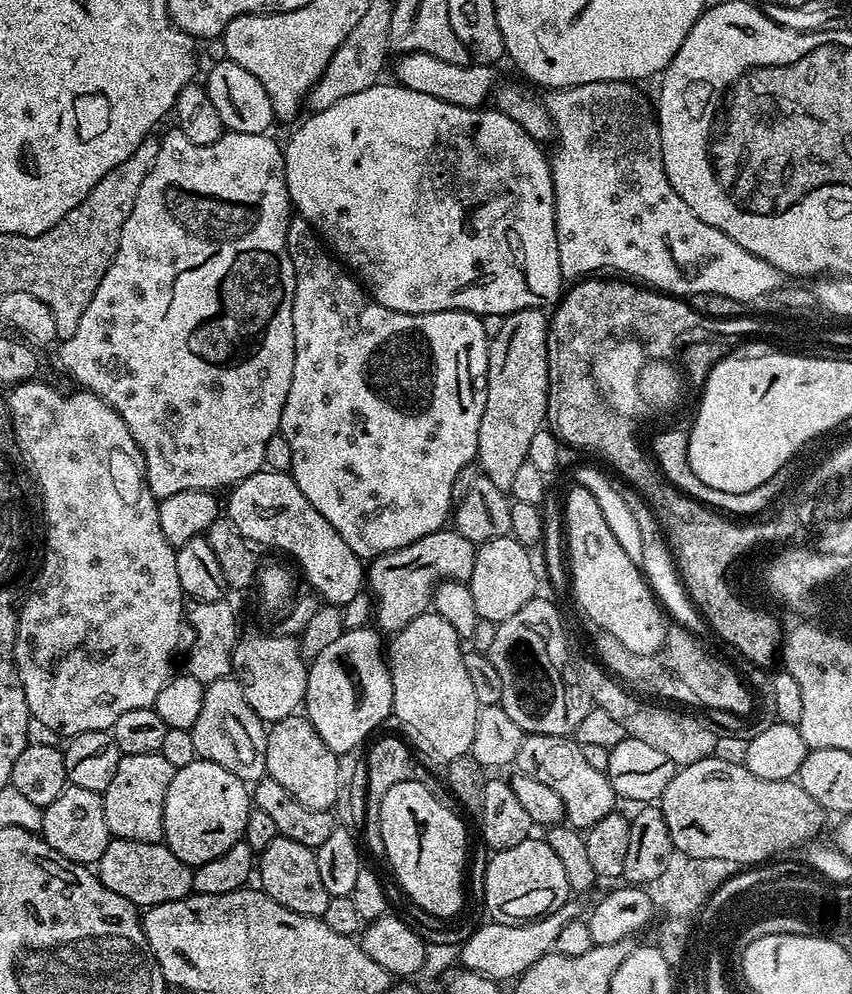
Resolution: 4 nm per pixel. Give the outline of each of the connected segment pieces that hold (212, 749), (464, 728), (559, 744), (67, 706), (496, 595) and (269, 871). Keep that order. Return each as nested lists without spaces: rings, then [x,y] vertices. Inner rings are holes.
[[[234,678],[210,682],[204,690],[202,711],[198,713],[198,722],[190,730],[194,738],[194,750],[201,760],[209,760],[222,770],[230,770],[239,780],[255,782],[266,775],[266,738],[268,728],[265,721],[250,710],[242,694],[242,686]]]
[[[429,610],[403,625],[391,640],[386,648],[386,659],[392,675],[392,716],[400,719],[434,755],[441,756],[444,762],[471,753],[474,722],[482,706],[474,694],[470,674],[466,674],[466,652],[465,649],[460,649],[462,637],[450,622],[446,622],[437,612]]]
[[[554,734],[525,735],[522,747],[518,749],[518,758],[514,765],[521,776],[535,778],[536,781],[550,786],[564,803],[564,815],[567,823],[577,830],[593,828],[606,814],[610,814],[618,804],[618,797],[610,786],[607,775],[593,770],[586,762],[583,747],[575,739]]]
[[[39,379],[29,380],[26,384],[17,384],[8,396],[6,412],[12,418],[12,431],[16,435],[21,459],[29,473],[34,477],[42,499],[42,514],[46,523],[46,551],[35,577],[36,585],[32,593],[21,603],[16,617],[16,669],[26,694],[26,702],[31,719],[50,726],[62,738],[71,738],[79,732],[107,732],[129,710],[151,708],[156,703],[162,686],[174,675],[172,663],[176,655],[187,653],[194,642],[194,630],[186,619],[186,597],[178,582],[176,549],[166,542],[162,526],[158,520],[160,505],[144,477],[144,455],[134,442],[126,422],[100,396],[87,390],[75,390],[69,396],[63,396],[56,388],[40,384]]]
[[[511,535],[490,539],[477,547],[474,571],[468,585],[480,620],[500,623],[516,614],[535,597],[536,574],[531,556],[531,551]]]
[[[277,834],[274,842],[266,846],[258,856],[259,887],[274,902],[286,906],[286,910],[294,910],[294,914],[322,918],[326,914],[326,905],[330,896],[318,870],[316,853],[311,848],[302,846],[302,842],[290,842],[290,838]]]

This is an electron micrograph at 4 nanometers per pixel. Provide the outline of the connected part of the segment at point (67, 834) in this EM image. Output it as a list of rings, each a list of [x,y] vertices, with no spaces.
[[[71,786],[62,790],[48,808],[43,809],[39,835],[62,858],[70,858],[75,864],[94,866],[106,854],[106,846],[110,839],[106,826],[106,810],[103,795],[94,790],[82,790]]]

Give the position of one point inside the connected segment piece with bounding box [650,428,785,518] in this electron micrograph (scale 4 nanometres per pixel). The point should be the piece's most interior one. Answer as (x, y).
(671, 448)

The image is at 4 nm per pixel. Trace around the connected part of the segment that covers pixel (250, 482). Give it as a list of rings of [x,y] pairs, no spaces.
[[[261,470],[250,478],[240,481],[227,493],[226,515],[242,530],[253,545],[265,544],[277,548],[296,559],[298,567],[304,571],[313,593],[325,605],[343,606],[353,601],[366,584],[366,564],[359,556],[342,542],[342,534],[310,506],[306,494],[298,490],[291,475],[286,472]]]

